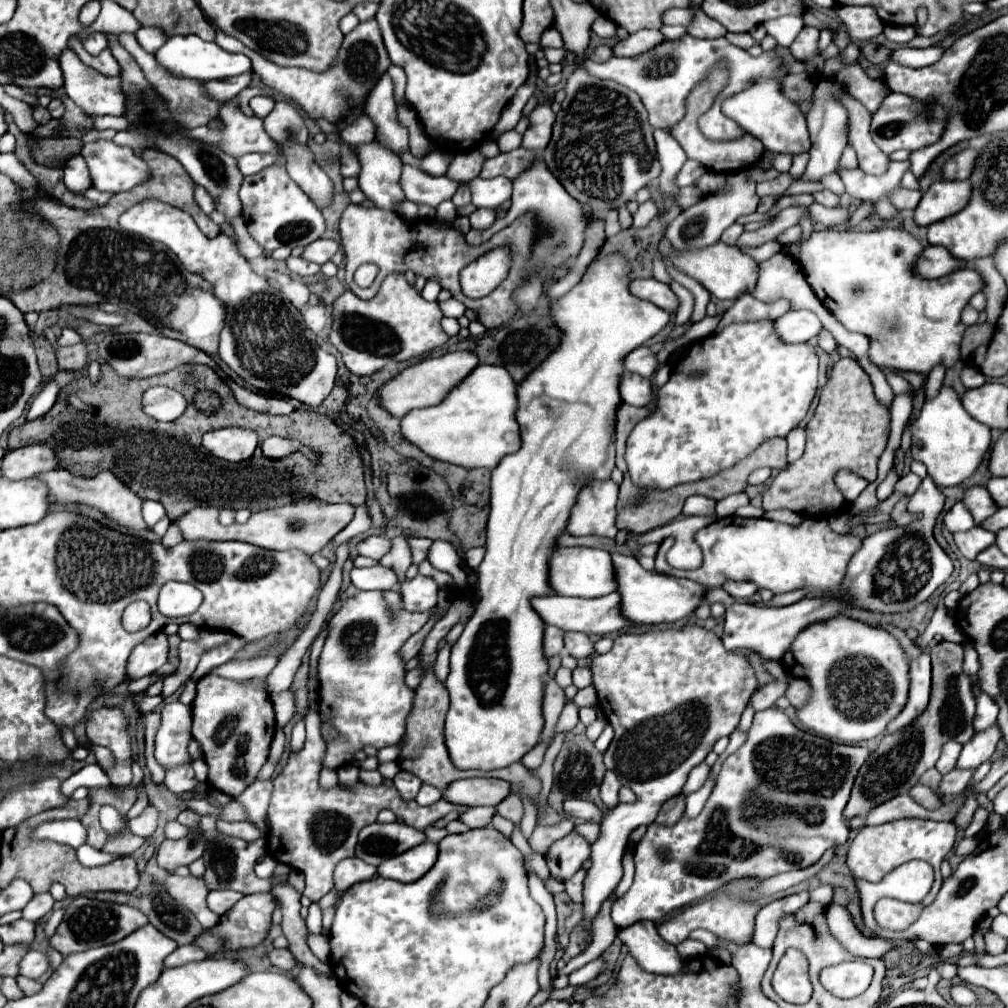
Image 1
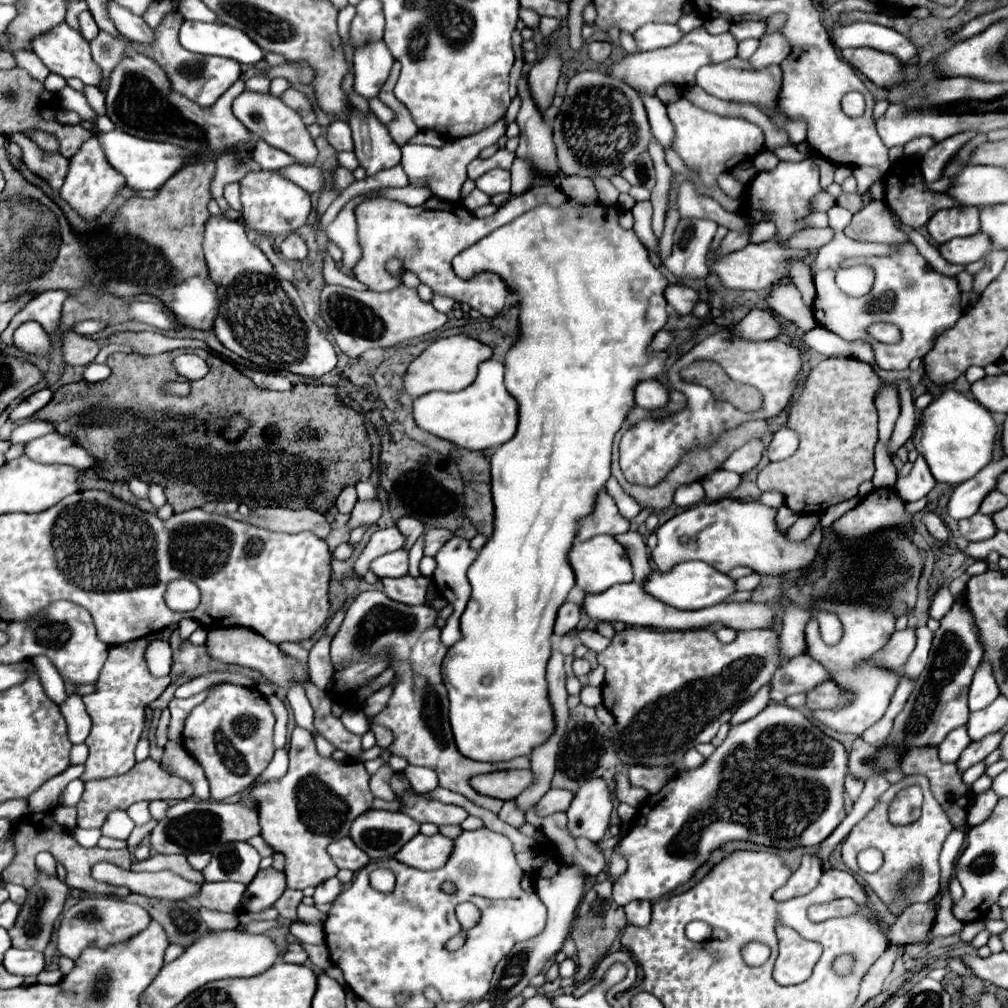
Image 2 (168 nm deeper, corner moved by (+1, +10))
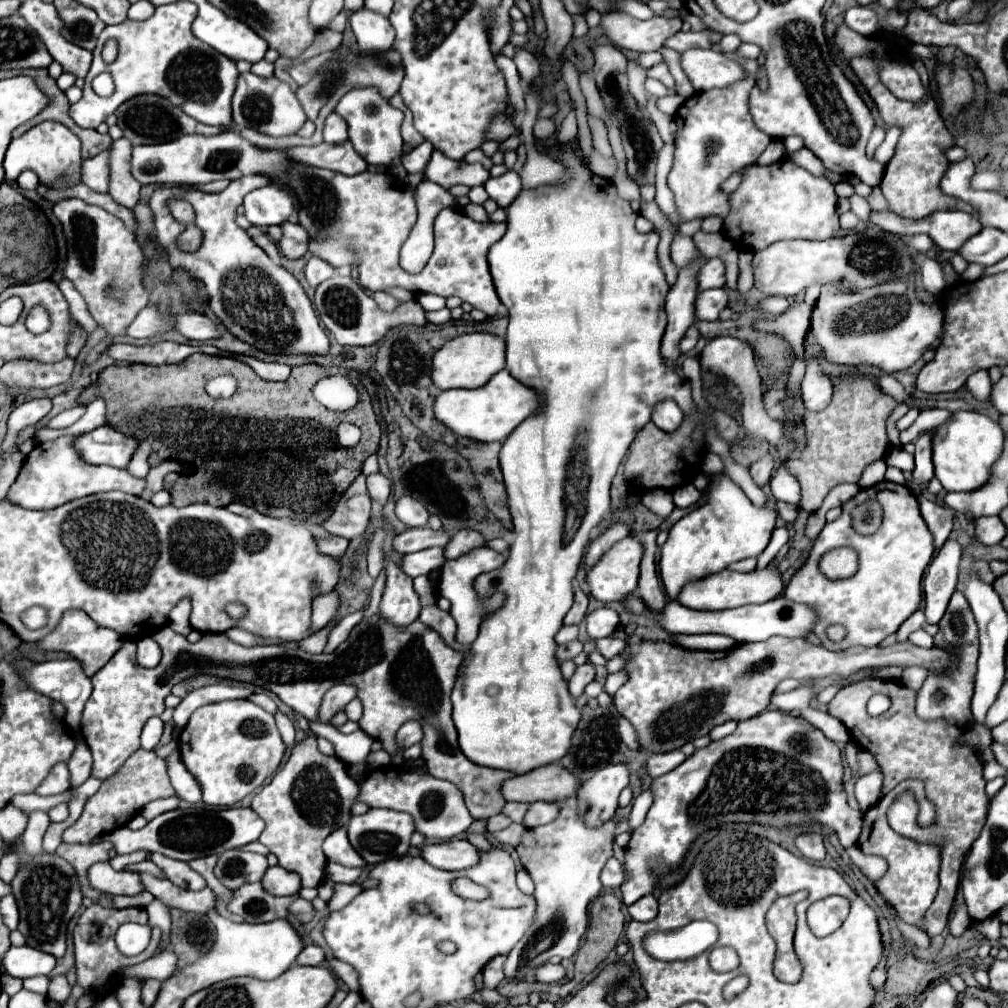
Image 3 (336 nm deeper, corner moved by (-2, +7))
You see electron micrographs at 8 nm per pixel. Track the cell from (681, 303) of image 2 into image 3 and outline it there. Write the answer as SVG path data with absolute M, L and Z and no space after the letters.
M703 290L697 294L697 320L717 320L721 310L727 308L729 296L725 290Z

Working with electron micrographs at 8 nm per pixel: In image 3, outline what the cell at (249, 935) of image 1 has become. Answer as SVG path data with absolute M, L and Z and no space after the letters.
M281 866L269 868L261 882L273 896L293 896L301 890L301 878L295 872L289 872Z

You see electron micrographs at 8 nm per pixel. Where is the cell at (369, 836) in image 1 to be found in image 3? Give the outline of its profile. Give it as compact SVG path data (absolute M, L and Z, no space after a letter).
M369 808L365 814L351 818L347 832L349 832L349 842L357 850L357 854L367 864L379 864L385 862L387 858L397 858L407 854L411 834L415 832L415 824L411 816L407 816L405 812L397 812L391 808Z

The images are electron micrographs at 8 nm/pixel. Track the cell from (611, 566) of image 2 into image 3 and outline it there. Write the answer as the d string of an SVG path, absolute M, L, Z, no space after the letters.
M633 536L615 544L587 574L593 598L601 602L619 602L633 594L639 582L641 556L643 544Z

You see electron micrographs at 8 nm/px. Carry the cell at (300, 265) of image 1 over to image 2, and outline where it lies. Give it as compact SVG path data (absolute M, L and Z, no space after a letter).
M294 233L292 237L286 237L286 239L284 239L284 243L280 245L280 253L282 253L286 259L298 259L298 261L302 261L302 259L306 259L306 255L308 255L308 247L306 247L304 239Z

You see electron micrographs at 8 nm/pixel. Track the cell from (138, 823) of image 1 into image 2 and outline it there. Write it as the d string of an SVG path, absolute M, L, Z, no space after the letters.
M150 819L146 825L138 825L138 827L134 827L134 831L130 833L130 837L128 837L128 847L130 849L134 849L152 829L154 829L154 825L156 825L158 821L156 819Z

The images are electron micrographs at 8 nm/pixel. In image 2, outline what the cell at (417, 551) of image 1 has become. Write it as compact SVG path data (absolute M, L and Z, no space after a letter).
M428 529L424 533L424 555L434 557L438 549L444 545L444 541L448 541L448 537L452 537L448 529Z

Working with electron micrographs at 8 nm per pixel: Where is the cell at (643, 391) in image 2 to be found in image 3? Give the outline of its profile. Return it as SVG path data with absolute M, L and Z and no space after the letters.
M663 400L663 402L659 402L655 406L651 420L663 432L675 432L681 426L681 422L683 422L683 412L681 412L681 408L675 402Z

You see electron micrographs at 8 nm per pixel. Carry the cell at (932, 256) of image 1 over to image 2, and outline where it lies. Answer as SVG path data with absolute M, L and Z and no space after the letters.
M978 233L976 237L958 237L948 243L938 245L940 255L948 263L956 263L956 265L974 263L974 261L986 257L990 249L992 249L992 245L990 245L988 237L984 237L984 233Z

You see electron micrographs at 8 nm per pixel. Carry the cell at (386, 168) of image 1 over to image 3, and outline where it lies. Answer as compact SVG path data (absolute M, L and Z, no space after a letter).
M355 88L349 90L337 104L335 112L343 116L349 124L349 140L355 150L375 166L389 166L389 162L403 154L403 138L401 138L401 122L403 112L389 104L387 98L379 94L377 88Z

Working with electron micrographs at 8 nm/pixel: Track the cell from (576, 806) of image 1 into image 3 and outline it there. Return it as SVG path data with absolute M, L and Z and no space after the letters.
M545 802L529 804L529 810L527 810L527 814L525 814L521 824L525 828L535 828L535 826L547 824L559 814L559 808L561 808L561 804L545 804Z

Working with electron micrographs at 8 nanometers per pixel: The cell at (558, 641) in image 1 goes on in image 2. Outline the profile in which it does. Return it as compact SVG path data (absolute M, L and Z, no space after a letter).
M566 601L560 609L558 609L558 617L556 617L556 625L554 625L554 635L564 637L566 633L570 633L580 621L580 607L576 603Z

